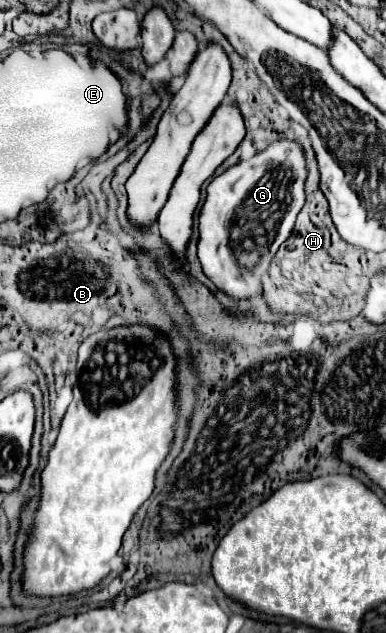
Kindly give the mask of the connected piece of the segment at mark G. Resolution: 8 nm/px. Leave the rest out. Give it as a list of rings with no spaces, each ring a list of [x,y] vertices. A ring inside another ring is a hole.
[[[275,140],[271,142],[263,152],[257,152],[255,156],[251,156],[249,160],[243,160],[231,168],[227,168],[221,176],[215,176],[211,180],[211,184],[207,186],[207,200],[199,212],[199,260],[203,266],[203,272],[207,274],[207,278],[225,294],[229,296],[253,296],[261,290],[261,274],[267,272],[269,262],[263,264],[263,260],[259,256],[267,254],[273,256],[277,252],[277,244],[275,244],[275,228],[273,226],[283,226],[283,230],[293,230],[297,214],[301,212],[303,204],[305,204],[305,180],[307,180],[307,160],[305,160],[305,150],[299,142],[295,140]],[[217,226],[235,226],[231,228],[231,232],[225,238],[217,238]],[[267,226],[267,244],[263,242],[263,234],[253,232],[255,228],[263,228]]]

